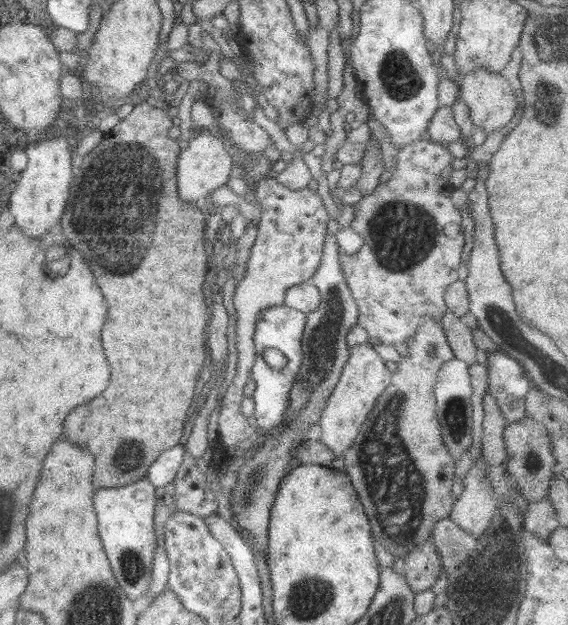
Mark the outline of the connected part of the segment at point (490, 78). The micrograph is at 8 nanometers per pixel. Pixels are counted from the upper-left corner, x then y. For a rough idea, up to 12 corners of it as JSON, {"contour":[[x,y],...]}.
{"contour":[[500,72],[461,78],[473,126],[496,132],[519,103]]}

